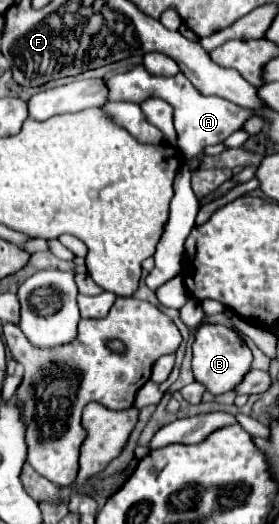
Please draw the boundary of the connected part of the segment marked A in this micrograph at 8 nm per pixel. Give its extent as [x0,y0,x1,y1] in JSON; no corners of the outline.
[104,64,252,158]

